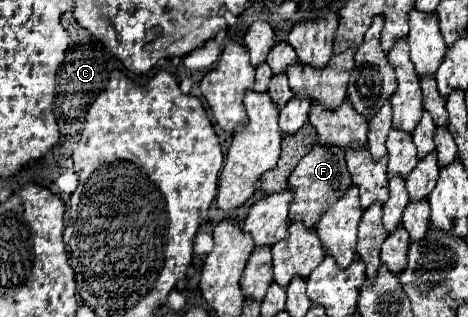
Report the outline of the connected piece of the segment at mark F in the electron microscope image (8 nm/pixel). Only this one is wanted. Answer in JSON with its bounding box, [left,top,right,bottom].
[289,144,351,228]

